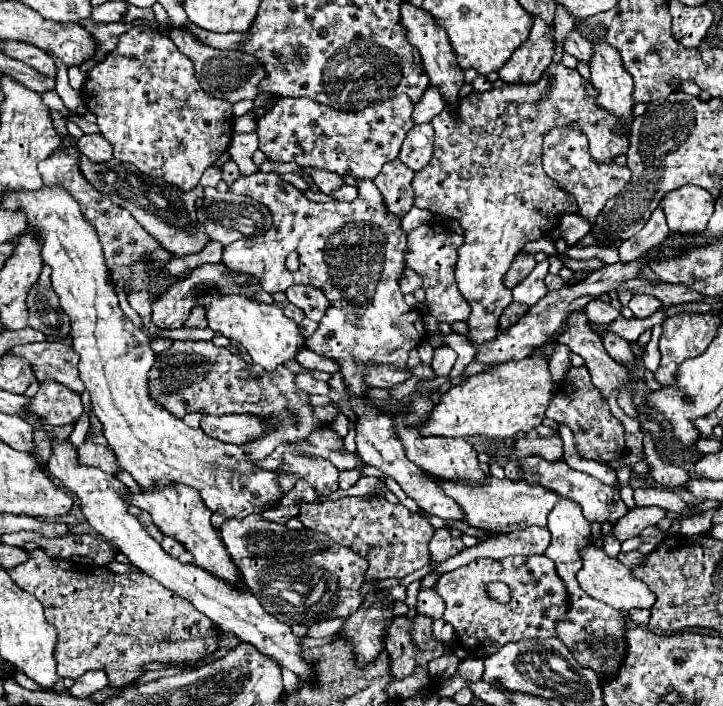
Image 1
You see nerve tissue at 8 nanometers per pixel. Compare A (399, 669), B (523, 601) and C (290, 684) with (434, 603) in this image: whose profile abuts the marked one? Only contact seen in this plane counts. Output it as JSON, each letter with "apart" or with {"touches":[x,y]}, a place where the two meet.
{"A":{"touches":[427,615]},"B":{"touches":[441,599]},"C":"apart"}

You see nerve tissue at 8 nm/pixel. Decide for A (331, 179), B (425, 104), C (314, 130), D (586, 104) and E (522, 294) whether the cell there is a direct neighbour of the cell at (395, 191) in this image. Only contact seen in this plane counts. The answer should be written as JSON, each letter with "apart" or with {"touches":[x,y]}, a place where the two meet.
{"A":"apart","B":"apart","C":{"touches":[383,166]},"D":{"touches":[413,188]},"E":"apart"}

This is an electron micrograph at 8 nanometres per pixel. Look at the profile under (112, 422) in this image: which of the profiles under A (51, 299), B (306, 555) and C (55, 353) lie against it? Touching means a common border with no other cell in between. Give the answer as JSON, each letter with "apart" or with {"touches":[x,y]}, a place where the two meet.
{"A":{"touches":[58,298]},"B":{"touches":[243,517]},"C":{"touches":[77,366]}}

